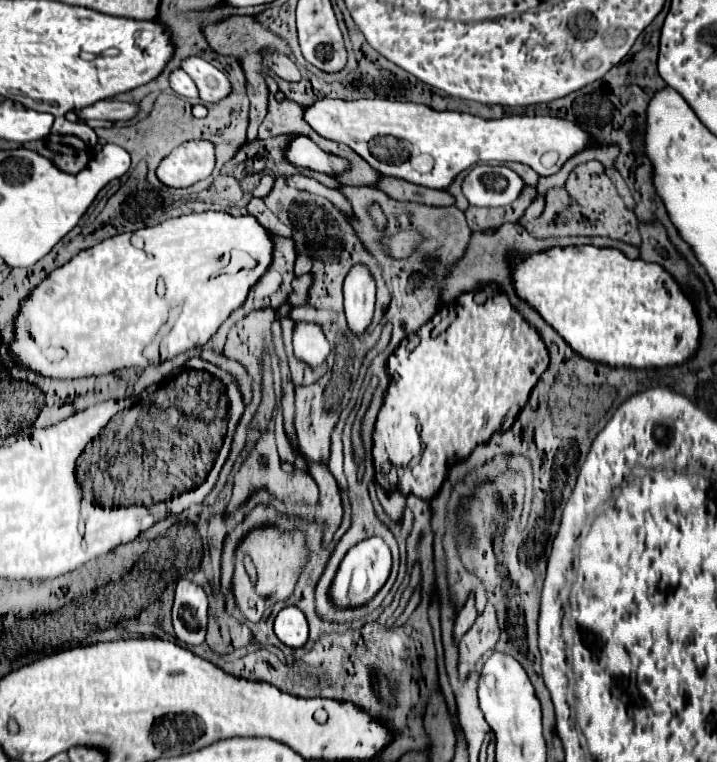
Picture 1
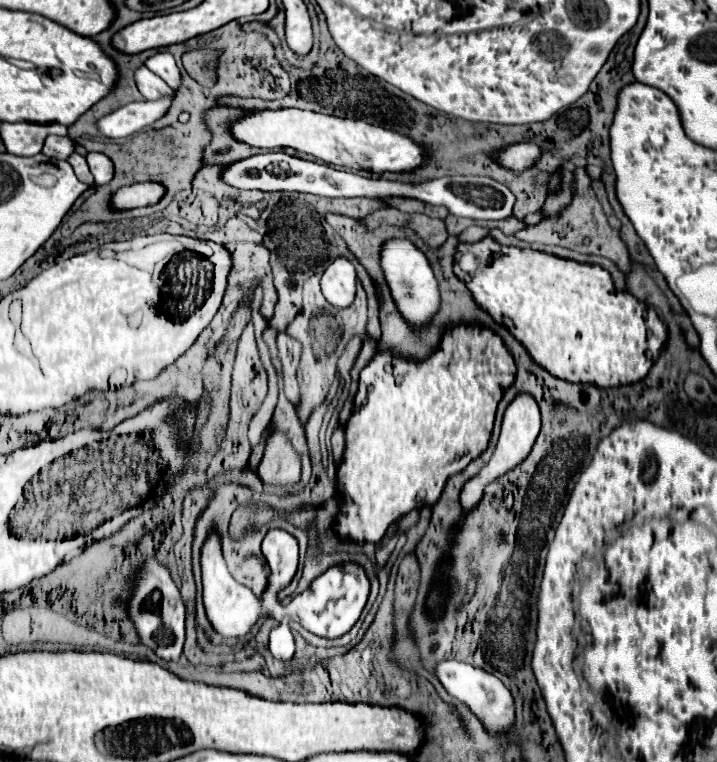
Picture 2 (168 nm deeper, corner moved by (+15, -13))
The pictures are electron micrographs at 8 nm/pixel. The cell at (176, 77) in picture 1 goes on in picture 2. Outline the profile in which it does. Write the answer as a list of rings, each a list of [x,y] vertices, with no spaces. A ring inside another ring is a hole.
[[[144,66],[136,70],[136,84],[146,100],[160,100],[160,96],[168,96],[168,92],[172,92],[172,88],[160,76]]]

